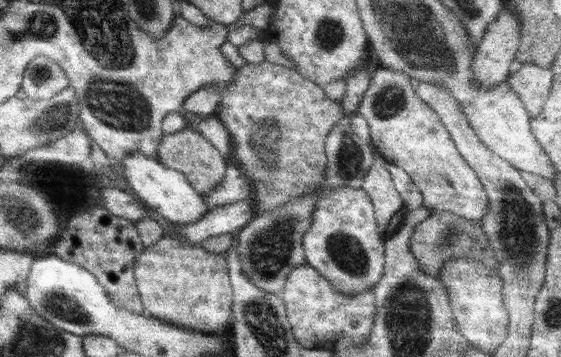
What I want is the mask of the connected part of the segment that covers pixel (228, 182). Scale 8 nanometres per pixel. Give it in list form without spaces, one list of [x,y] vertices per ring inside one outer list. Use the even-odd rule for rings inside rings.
[[[228,160],[226,173],[217,188],[204,192],[202,196],[209,209],[236,203],[251,197],[251,183],[239,165]]]

